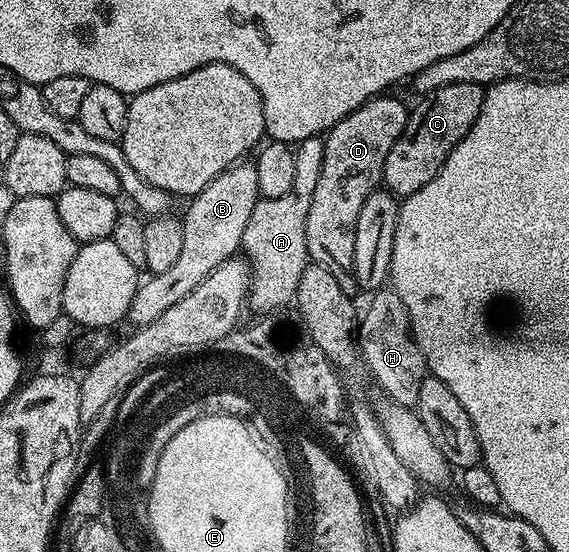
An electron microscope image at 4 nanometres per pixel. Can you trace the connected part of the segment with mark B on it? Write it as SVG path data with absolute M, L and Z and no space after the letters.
M245 158L237 163L231 164L229 168L227 168L222 174L218 174L214 178L214 182L210 182L205 186L202 191L191 197L187 201L188 209L185 210L184 216L182 215L182 223L184 226L184 233L182 234L182 250L178 257L178 262L174 262L174 266L170 266L170 270L166 270L165 272L158 272L152 275L149 275L147 278L148 281L141 283L139 287L136 289L136 297L134 298L134 302L130 306L130 310L128 311L128 315L126 317L127 323L132 323L132 326L136 328L145 328L150 322L154 322L158 318L162 316L162 314L166 314L166 310L170 310L170 305L173 301L180 299L180 296L186 298L190 293L192 293L196 287L204 281L210 274L214 274L214 270L218 270L218 266L222 266L226 261L233 259L241 251L240 243L242 242L242 234L246 230L246 222L250 222L250 213L254 211L254 206L261 200L260 192L258 188L258 170L256 169L255 163L251 159Z

